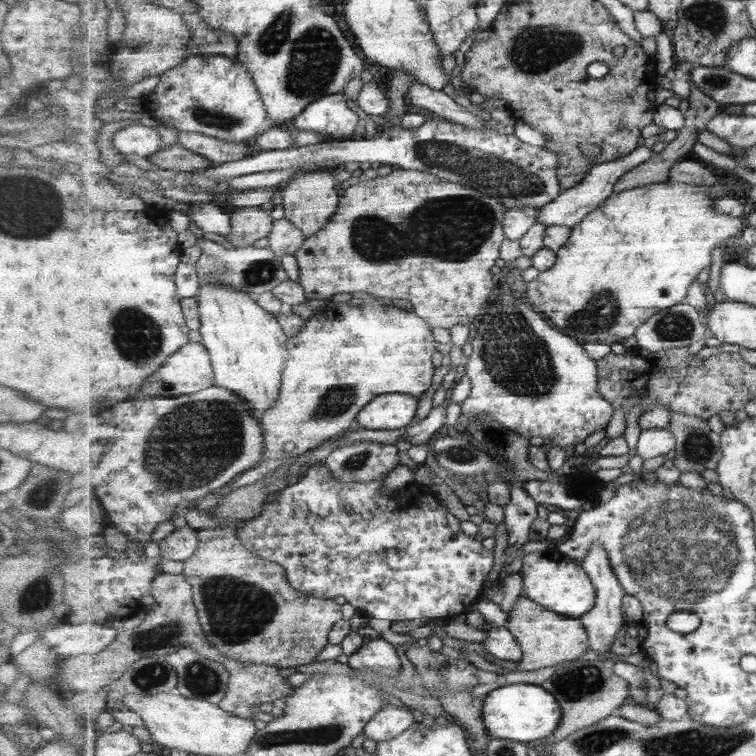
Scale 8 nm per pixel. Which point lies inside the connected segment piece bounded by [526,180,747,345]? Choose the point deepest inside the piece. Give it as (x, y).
(640, 252)

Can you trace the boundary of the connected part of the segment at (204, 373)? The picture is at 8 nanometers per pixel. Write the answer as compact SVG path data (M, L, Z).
M190 342L149 377L143 394L177 398L190 395L216 384L212 356L201 343Z

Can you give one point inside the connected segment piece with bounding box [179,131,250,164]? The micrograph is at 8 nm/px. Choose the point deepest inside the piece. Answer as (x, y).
(218, 151)

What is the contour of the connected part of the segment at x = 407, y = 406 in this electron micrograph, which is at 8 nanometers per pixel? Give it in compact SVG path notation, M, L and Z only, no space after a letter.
M382 394L361 410L357 421L365 429L399 430L414 422L417 408L419 399L412 394Z

